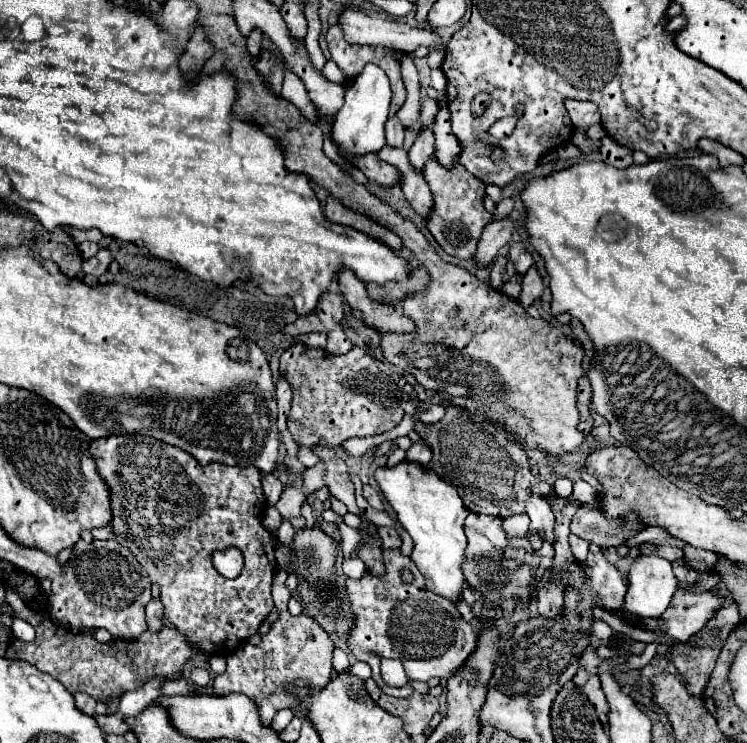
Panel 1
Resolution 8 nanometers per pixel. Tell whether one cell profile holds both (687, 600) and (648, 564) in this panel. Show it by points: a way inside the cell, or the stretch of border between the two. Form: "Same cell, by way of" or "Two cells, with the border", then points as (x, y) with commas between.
Two cells, with the border (638, 620), (641, 618), (659, 617), (670, 606), (672, 597), (678, 588), (678, 580), (673, 572), (673, 562)

